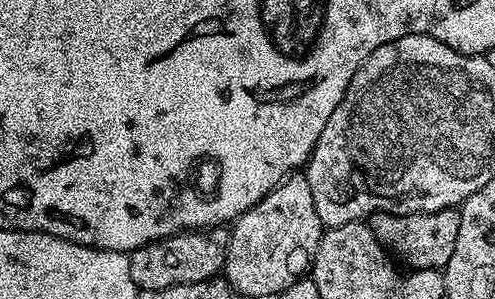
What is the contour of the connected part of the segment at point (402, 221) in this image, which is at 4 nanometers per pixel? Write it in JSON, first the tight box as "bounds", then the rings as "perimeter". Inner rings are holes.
{"bounds":[367,208,461,271],"perimeter":[[[457,208],[440,210],[430,214],[379,212],[369,215],[367,225],[371,228],[379,245],[409,270],[444,271],[447,260],[451,260],[451,252],[455,252],[455,240],[459,236],[460,219],[461,212]]]}

